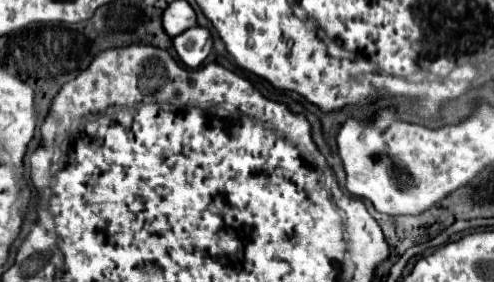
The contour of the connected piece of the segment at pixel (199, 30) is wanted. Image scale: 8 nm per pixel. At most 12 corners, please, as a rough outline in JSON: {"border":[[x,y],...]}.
{"border":[[191,27],[173,39],[189,69],[211,53],[211,33]]}

